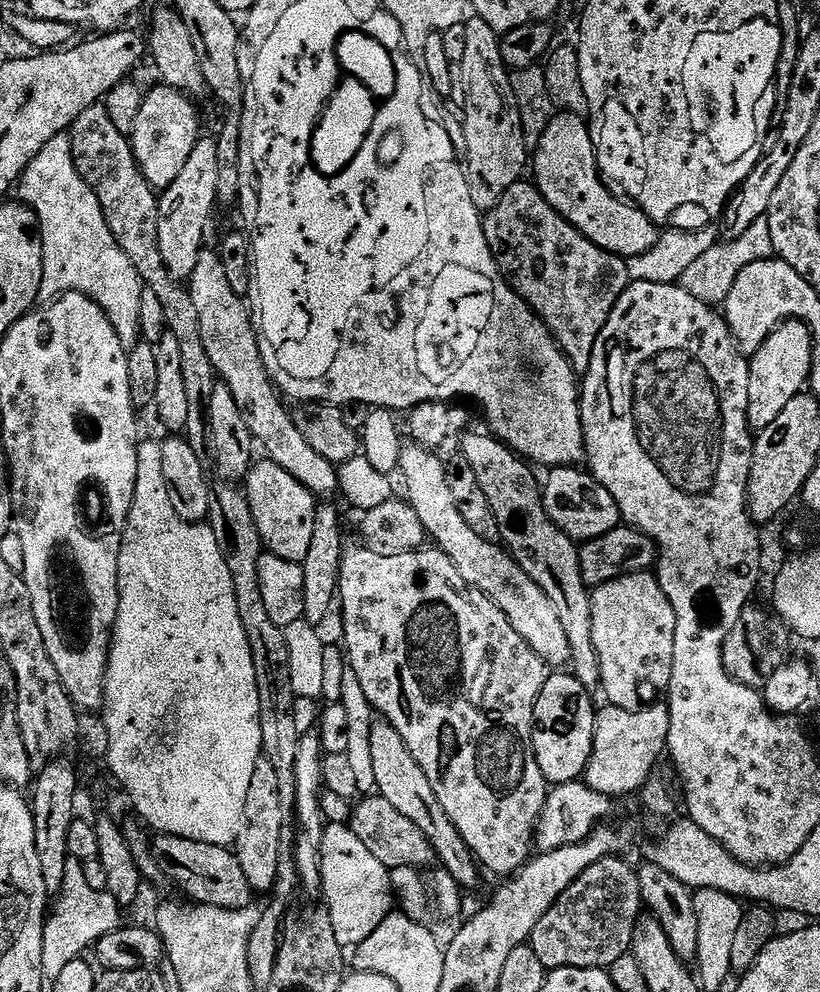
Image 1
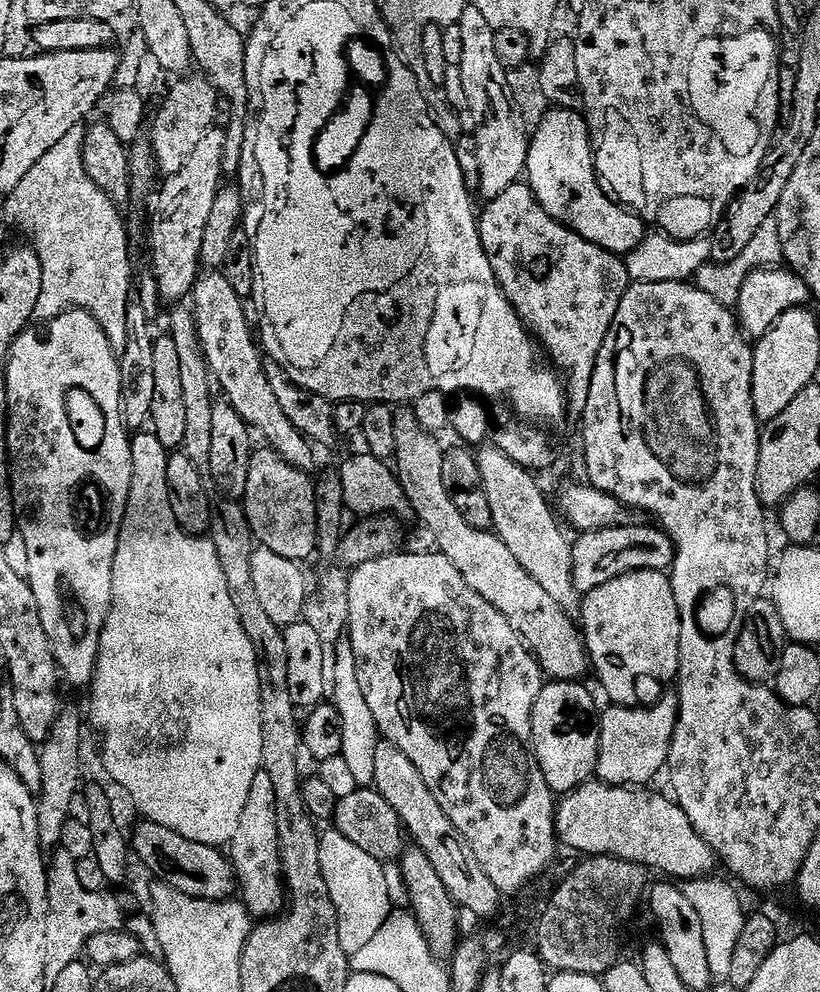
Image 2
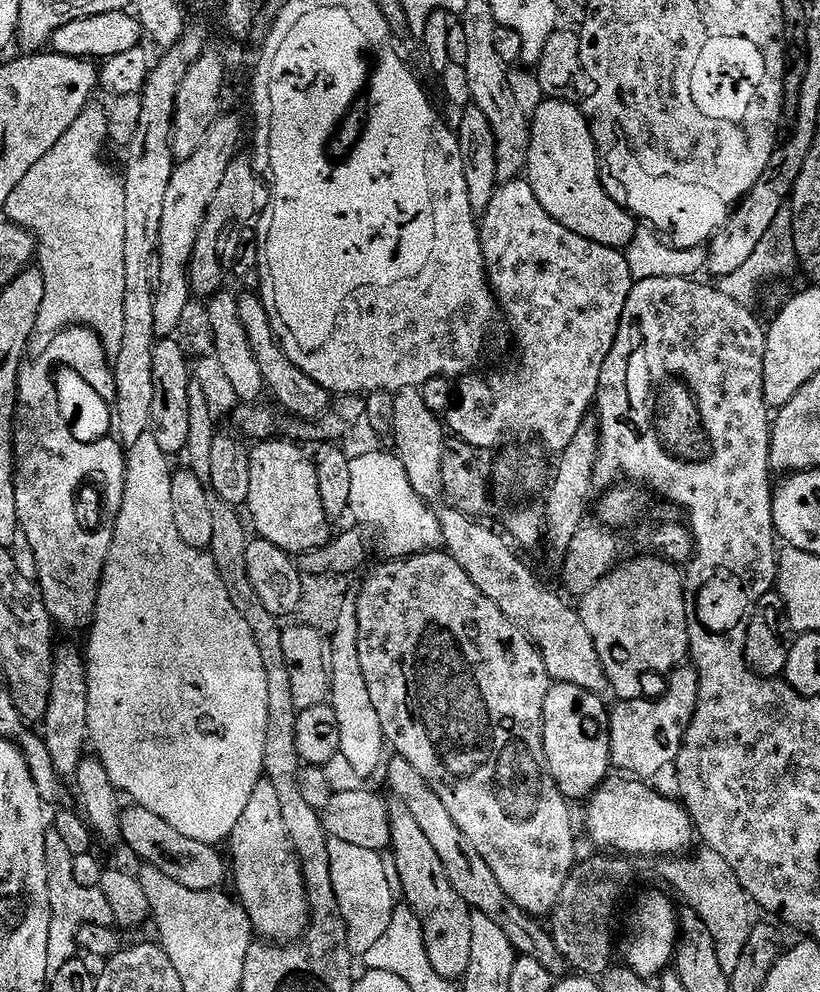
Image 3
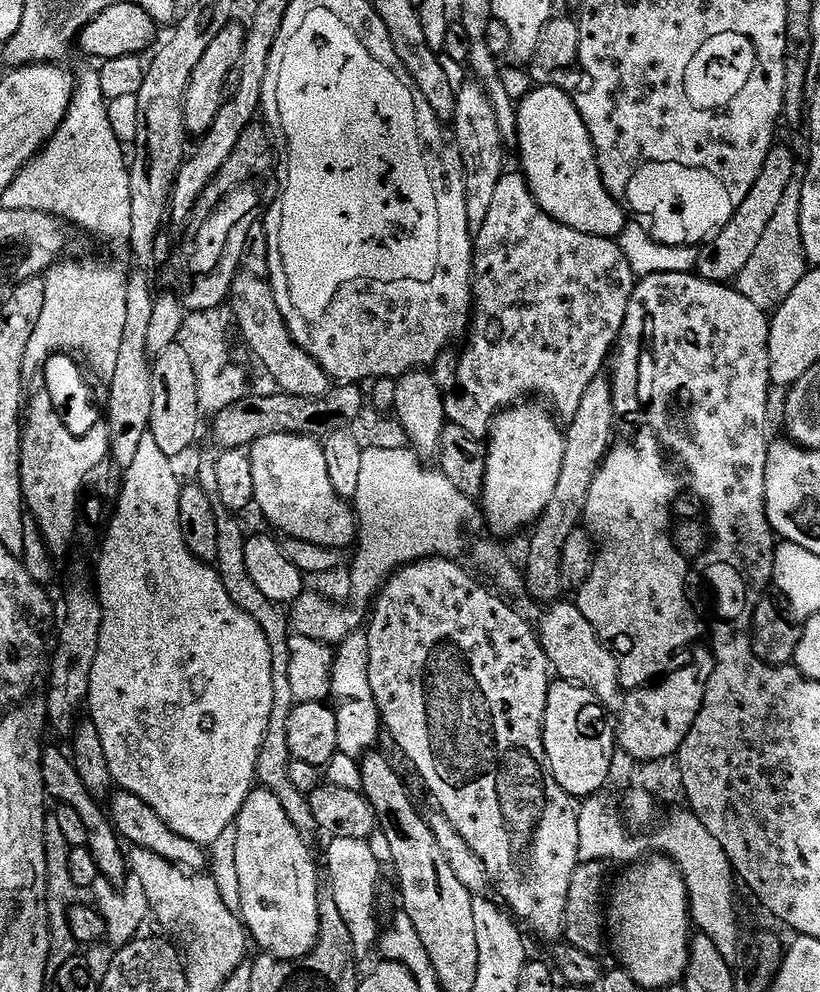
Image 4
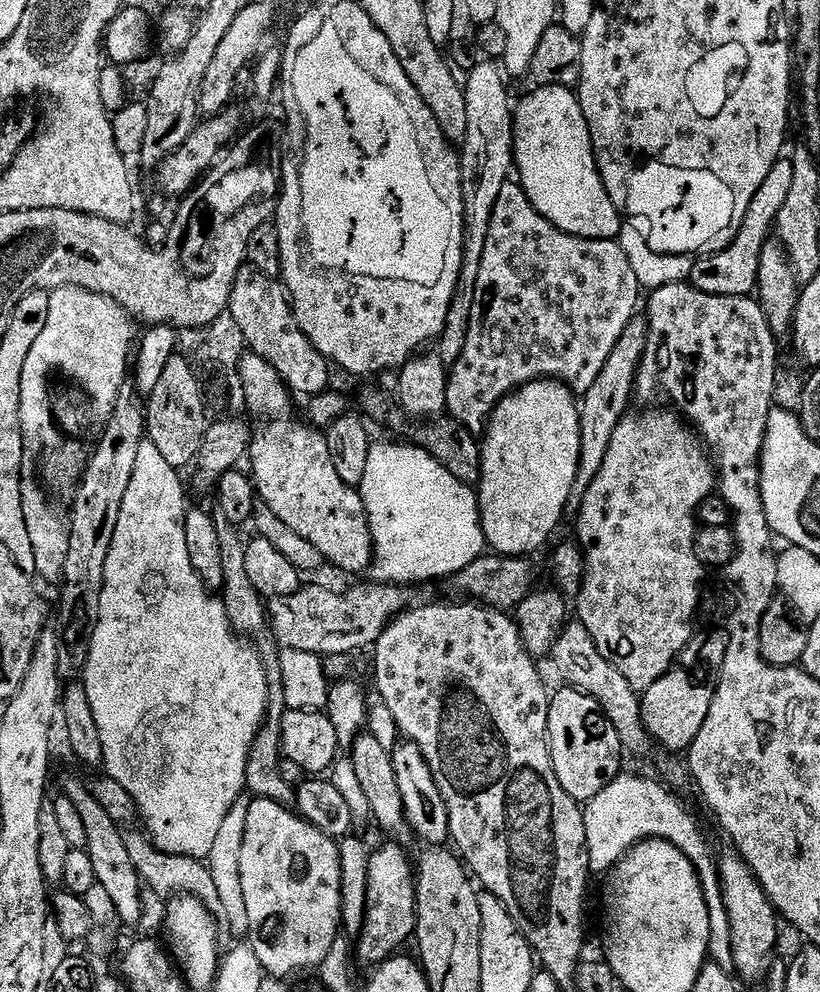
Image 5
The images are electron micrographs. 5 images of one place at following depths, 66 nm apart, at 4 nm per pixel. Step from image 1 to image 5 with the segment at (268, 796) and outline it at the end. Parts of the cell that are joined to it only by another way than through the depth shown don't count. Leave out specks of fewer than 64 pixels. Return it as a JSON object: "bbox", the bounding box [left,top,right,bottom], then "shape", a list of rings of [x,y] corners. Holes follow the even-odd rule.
{"bbox":[242,798,342,976],"shape":[[[256,798],[249,803],[248,813],[246,814],[246,838],[242,842],[242,894],[246,897],[246,915],[250,918],[246,940],[247,943],[251,944],[268,976],[290,976],[299,973],[301,970],[311,970],[317,964],[321,964],[330,954],[330,950],[334,946],[336,937],[342,928],[341,878],[340,845],[333,837],[322,834],[322,830],[318,830],[308,823],[303,816],[297,814],[292,808],[283,808],[278,802]]]}

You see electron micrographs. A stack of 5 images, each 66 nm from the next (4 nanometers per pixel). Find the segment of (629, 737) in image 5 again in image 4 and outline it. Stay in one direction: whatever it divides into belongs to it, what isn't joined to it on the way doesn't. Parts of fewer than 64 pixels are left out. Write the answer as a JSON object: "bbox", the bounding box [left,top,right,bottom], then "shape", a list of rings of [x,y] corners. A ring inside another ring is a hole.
{"bbox":[538,602,626,709],"shape":[[[556,602],[545,607],[540,616],[540,628],[538,624],[538,639],[544,647],[544,653],[548,655],[551,671],[559,679],[569,680],[572,684],[593,692],[605,709],[619,709],[626,692],[620,687],[618,666],[611,652],[598,638],[594,626],[586,622],[586,614],[582,614],[579,606],[574,602],[564,603]]]}

